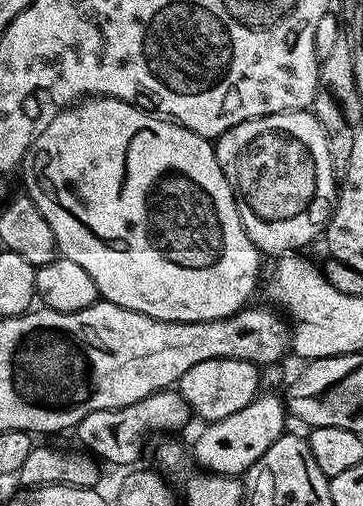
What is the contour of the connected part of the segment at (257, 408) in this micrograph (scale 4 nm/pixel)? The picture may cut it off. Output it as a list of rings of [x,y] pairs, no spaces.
[[[258,394],[239,413],[231,413],[231,417],[223,417],[219,421],[208,424],[205,432],[191,443],[191,455],[198,468],[213,472],[214,475],[244,476],[280,435],[286,434],[285,419],[287,407],[282,396]]]

